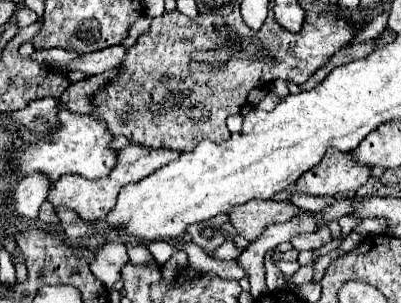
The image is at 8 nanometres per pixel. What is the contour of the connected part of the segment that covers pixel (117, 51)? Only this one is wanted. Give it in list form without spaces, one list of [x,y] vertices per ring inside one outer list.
[[[116,44],[116,46],[110,46],[106,50],[100,50],[100,52],[90,52],[90,54],[82,54],[80,60],[72,62],[68,66],[68,70],[82,70],[86,72],[88,76],[92,74],[100,74],[104,70],[110,70],[110,68],[116,68],[124,62],[124,56],[126,56],[128,48],[122,46],[122,44]]]

